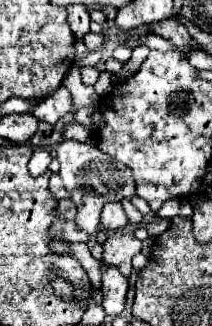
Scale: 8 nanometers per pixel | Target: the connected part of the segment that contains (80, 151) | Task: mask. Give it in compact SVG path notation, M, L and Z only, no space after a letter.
M65 139L55 147L57 159L61 163L59 175L65 183L65 189L71 191L71 201L77 205L77 225L85 229L89 235L97 231L99 215L105 203L131 199L135 193L135 179L131 177L131 169L127 165L115 161L107 153L103 153L97 145L79 143L73 139Z

